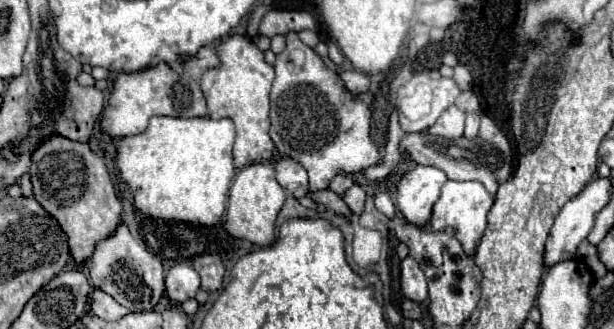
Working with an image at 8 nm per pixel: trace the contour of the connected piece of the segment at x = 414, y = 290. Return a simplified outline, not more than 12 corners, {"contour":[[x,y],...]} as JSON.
{"contour":[[411,257],[401,261],[401,291],[407,299],[425,301],[425,275]]}

